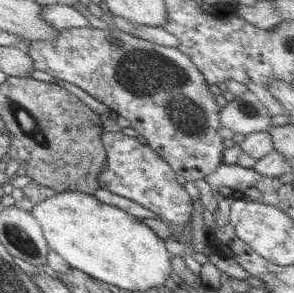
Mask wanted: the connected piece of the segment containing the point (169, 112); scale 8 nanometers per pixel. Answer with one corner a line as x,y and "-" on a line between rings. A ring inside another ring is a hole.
89,26
58,30
53,39
30,42
25,53
36,71
44,71
54,79
80,87
84,93
106,105
116,115
128,119
137,137
171,167
176,177
182,177
184,181
198,181
223,163
222,151
229,143
217,132
221,126
221,107
214,102
215,95
208,92
203,75
194,69
194,65
178,48
152,44
112,27
105,30

